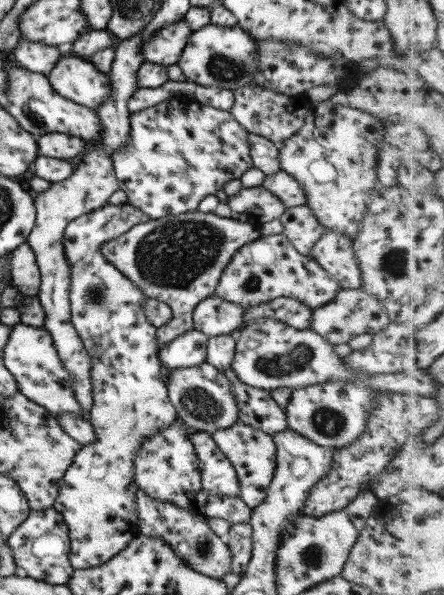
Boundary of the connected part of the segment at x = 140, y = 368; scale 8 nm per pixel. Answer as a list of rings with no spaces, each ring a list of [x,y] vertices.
[[[130,204],[106,205],[74,218],[64,230],[64,253],[70,263],[70,313],[72,325],[78,331],[84,349],[91,359],[93,381],[93,405],[89,422],[96,434],[92,444],[81,446],[61,482],[61,488],[53,509],[58,511],[68,525],[71,542],[69,560],[74,569],[87,569],[103,565],[124,549],[132,537],[139,534],[138,508],[136,508],[136,484],[134,481],[134,457],[140,443],[148,435],[167,428],[178,420],[177,412],[169,400],[166,384],[162,381],[162,364],[159,359],[156,327],[144,315],[147,296],[129,278],[126,278],[112,262],[100,252],[100,246],[141,222],[143,212]]]

